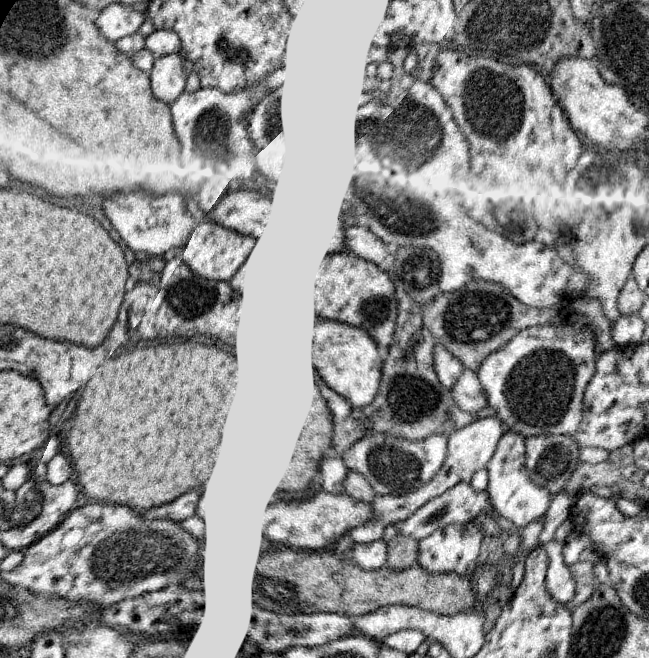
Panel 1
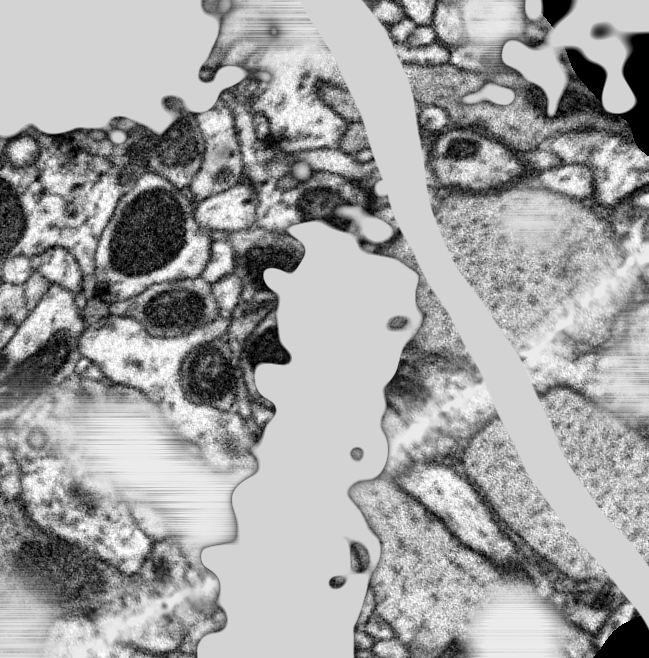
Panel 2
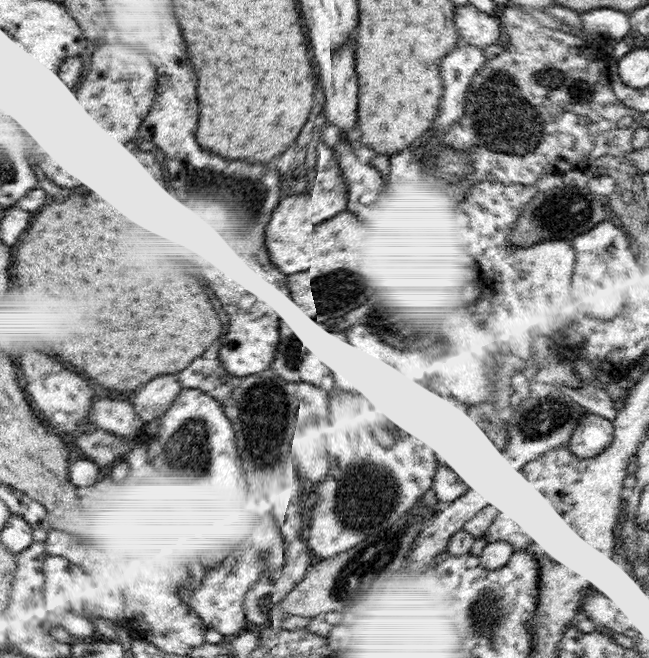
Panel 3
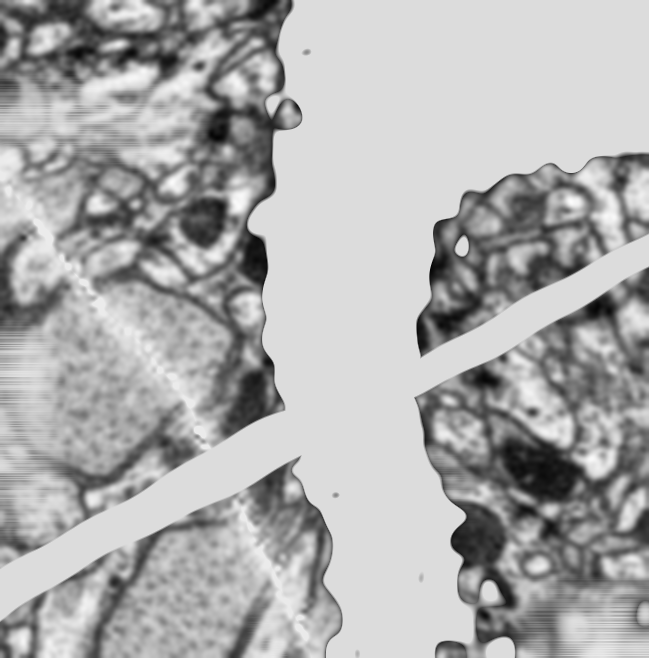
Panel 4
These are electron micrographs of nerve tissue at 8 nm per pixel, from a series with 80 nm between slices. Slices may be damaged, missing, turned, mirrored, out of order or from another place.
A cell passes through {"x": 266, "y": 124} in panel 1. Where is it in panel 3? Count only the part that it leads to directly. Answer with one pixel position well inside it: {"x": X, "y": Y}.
{"x": 514, "y": 285}

